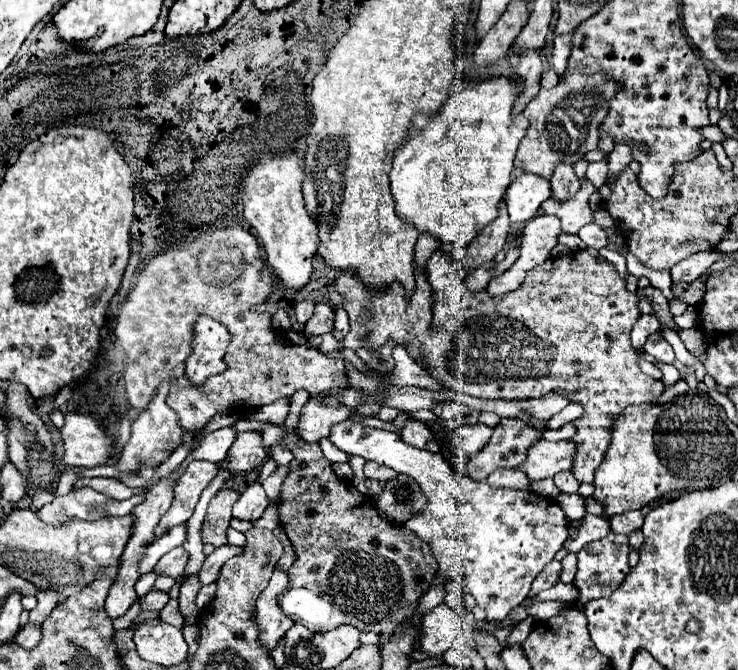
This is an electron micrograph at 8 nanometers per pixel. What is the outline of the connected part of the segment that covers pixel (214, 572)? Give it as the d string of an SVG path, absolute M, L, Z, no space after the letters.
M225 544L223 548L215 548L215 550L205 558L203 568L201 568L201 572L199 572L199 582L201 582L201 586L211 584L213 580L217 580L221 566L223 566L231 556L235 556L239 550L241 550L241 548L235 548L235 546L229 546L229 544Z

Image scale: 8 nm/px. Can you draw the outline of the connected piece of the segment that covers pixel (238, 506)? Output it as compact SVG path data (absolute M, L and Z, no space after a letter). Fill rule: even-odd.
M253 482L249 484L239 500L235 502L235 508L233 508L233 516L239 518L239 520L247 520L247 522L255 522L263 516L265 508L269 506L269 498L263 490L263 486L259 482Z

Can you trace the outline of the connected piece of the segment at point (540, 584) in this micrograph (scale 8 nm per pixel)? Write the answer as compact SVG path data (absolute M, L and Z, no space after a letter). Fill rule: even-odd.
M551 560L543 570L541 574L533 580L533 586L531 586L531 596L537 596L541 590L547 590L551 586L555 586L559 582L559 572L561 572L561 562L557 560Z

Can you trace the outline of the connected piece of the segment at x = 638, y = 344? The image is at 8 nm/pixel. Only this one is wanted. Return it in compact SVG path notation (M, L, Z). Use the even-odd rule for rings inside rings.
M649 314L649 316L641 316L641 318L637 320L633 332L631 332L633 348L635 348L635 350L641 350L643 344L647 342L647 338L649 338L653 332L657 332L659 328L661 328L661 324L659 324L659 320L657 320L653 314Z

